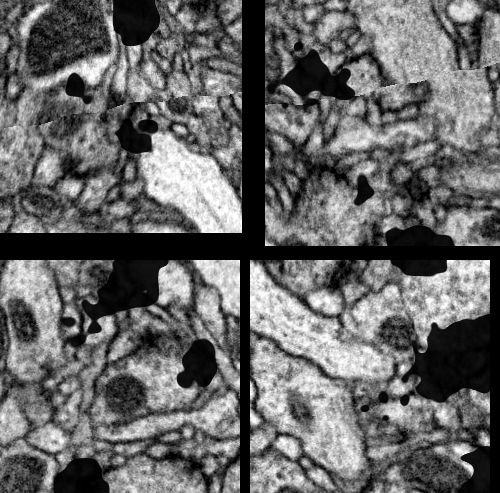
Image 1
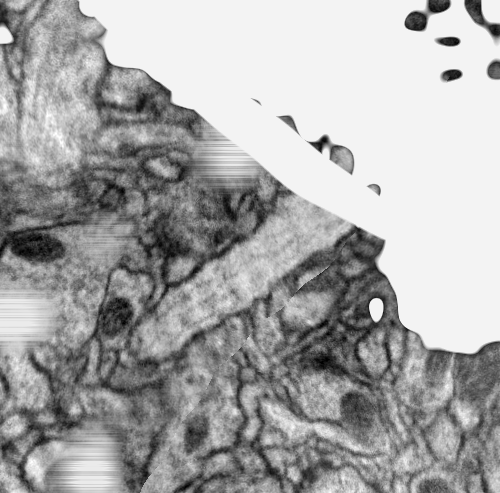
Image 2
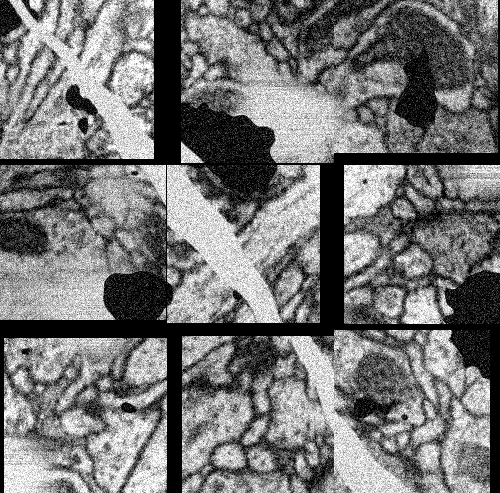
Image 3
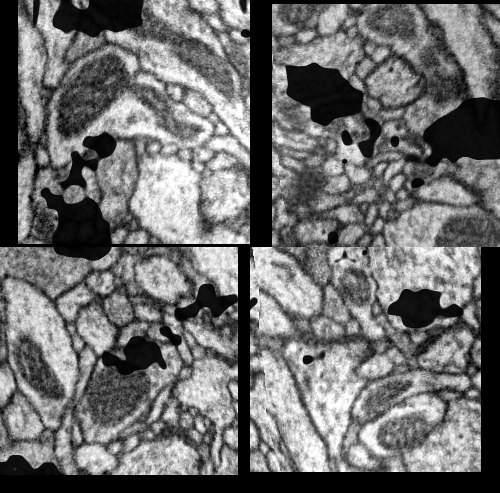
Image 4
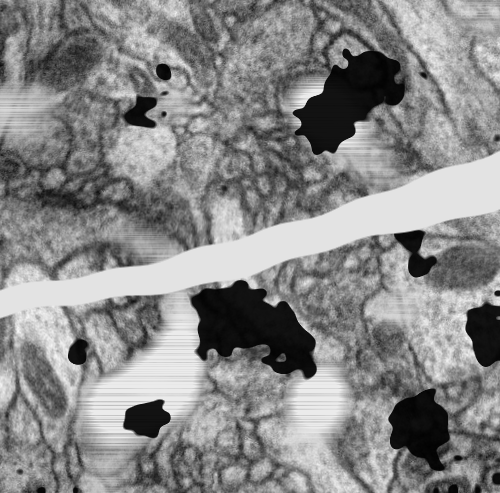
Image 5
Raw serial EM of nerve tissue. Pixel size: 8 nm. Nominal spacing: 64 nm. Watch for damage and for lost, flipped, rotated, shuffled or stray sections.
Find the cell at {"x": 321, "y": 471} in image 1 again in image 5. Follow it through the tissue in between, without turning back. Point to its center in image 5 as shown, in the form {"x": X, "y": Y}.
{"x": 298, "y": 486}

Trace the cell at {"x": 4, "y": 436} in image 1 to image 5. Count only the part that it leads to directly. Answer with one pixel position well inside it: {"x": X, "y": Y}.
{"x": 23, "y": 425}

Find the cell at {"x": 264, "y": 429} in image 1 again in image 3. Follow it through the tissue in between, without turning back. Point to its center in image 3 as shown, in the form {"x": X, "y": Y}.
{"x": 261, "y": 460}

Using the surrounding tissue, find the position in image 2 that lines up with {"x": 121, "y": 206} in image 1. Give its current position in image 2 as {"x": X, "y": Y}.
{"x": 356, "y": 266}

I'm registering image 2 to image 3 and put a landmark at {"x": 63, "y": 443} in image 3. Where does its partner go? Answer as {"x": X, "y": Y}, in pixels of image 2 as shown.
{"x": 81, "y": 419}

